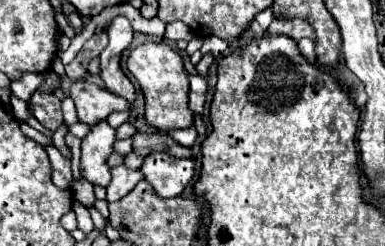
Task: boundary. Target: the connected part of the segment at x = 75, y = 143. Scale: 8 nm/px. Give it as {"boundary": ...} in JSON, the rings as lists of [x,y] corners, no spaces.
{"boundary":[[[68,133],[65,137],[65,142],[68,147],[71,149],[72,152],[72,159],[71,159],[71,169],[72,169],[72,176],[73,179],[78,179],[81,176],[80,173],[80,156],[81,156],[81,139],[75,137],[71,133]]]}

